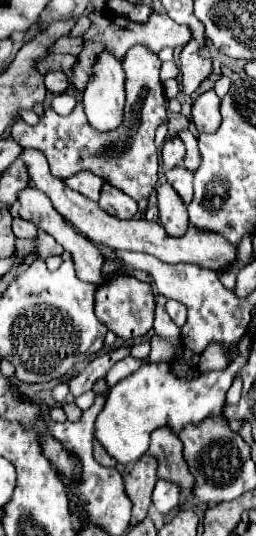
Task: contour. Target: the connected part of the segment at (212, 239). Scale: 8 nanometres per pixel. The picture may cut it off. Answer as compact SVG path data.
M23 149L21 159L27 163L29 177L31 177L33 185L51 199L53 207L63 215L63 219L67 219L75 229L79 229L93 243L101 243L101 245L107 245L117 251L149 253L165 263L195 263L199 267L213 269L213 271L217 271L225 265L231 265L237 257L237 247L231 247L225 239L219 239L219 235L195 231L195 227L189 227L189 231L183 237L175 239L175 237L169 237L165 233L163 225L159 225L159 223L149 223L145 219L129 219L129 221L115 219L115 217L107 215L103 209L99 209L99 205L95 201L71 191L61 179L53 177L47 159L43 155L39 155L39 151Z

